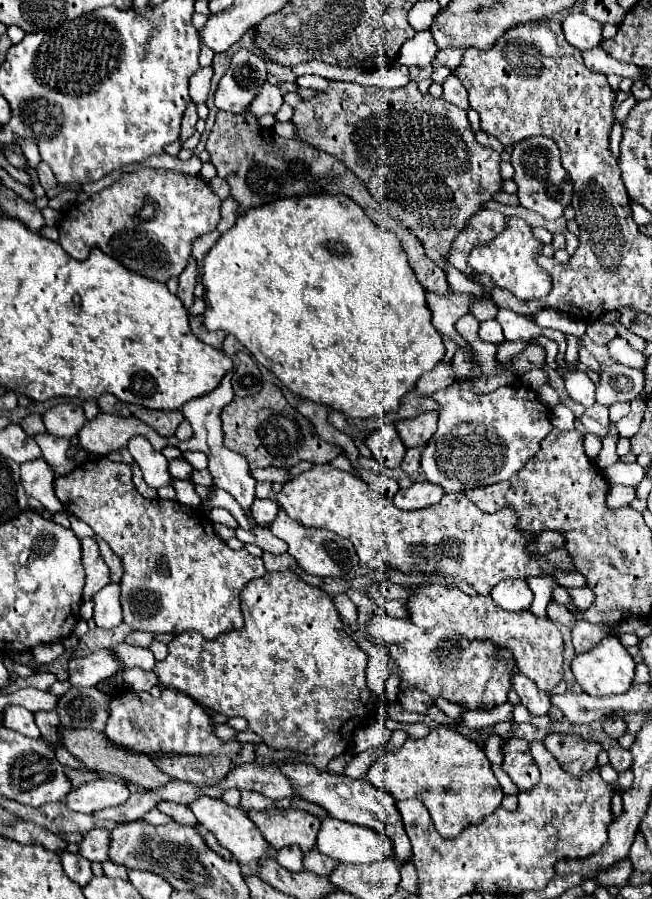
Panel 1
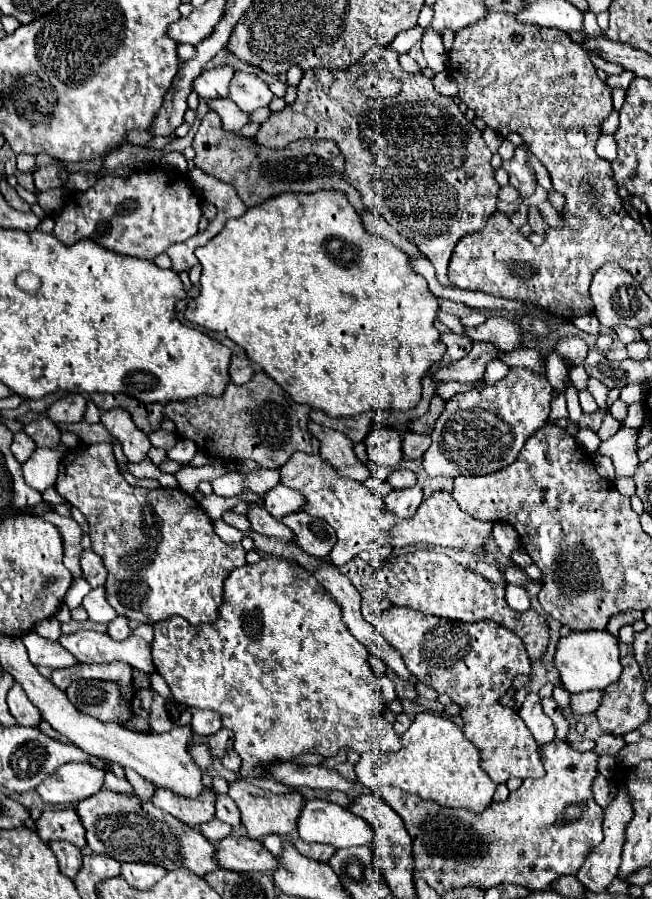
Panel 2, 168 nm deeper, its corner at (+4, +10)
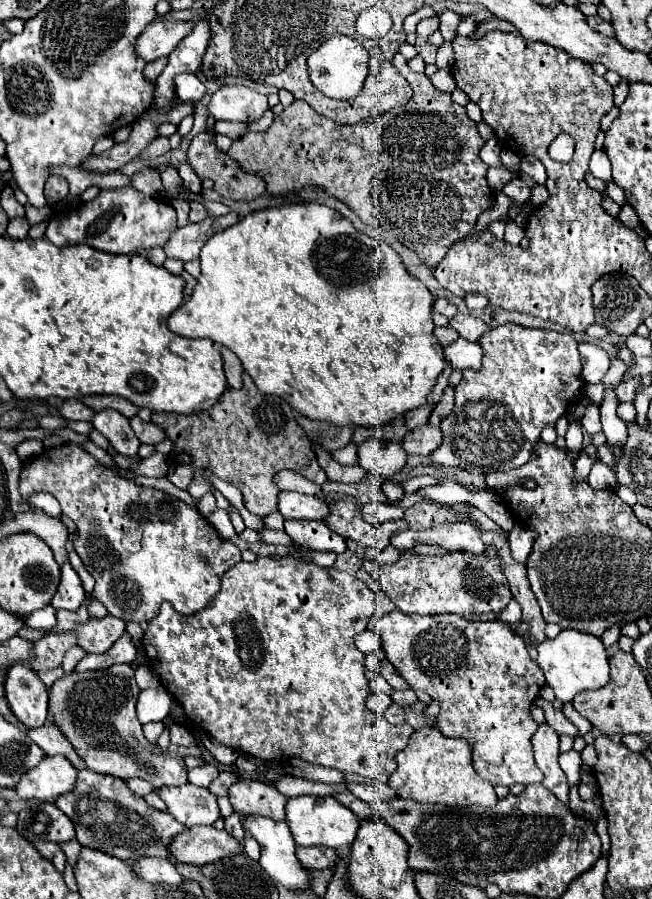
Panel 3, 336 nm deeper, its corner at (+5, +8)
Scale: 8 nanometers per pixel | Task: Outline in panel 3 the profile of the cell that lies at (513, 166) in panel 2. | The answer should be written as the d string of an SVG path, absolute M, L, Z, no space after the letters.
M517 177L517 179L513 179L511 183L507 183L507 185L503 187L503 193L505 193L507 197L515 199L517 203L527 203L529 197L531 197L531 189L527 187L527 183L525 183L523 177Z

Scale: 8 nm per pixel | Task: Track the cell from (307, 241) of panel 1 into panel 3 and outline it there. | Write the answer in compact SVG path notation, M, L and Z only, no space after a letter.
M299 203L299 205L281 205L281 207L267 207L255 213L245 215L235 225L227 227L221 233L215 233L203 247L201 247L201 277L195 285L195 291L189 303L181 305L169 317L169 329L183 335L183 337L205 337L213 343L229 347L243 363L243 369L253 377L259 391L269 395L279 395L291 403L301 415L327 421L333 425L385 425L397 415L403 415L415 407L421 407L431 393L437 375L445 367L443 347L433 335L433 293L415 279L405 265L401 263L399 253L395 253L387 243L373 239L353 227L349 219L327 205L319 203Z

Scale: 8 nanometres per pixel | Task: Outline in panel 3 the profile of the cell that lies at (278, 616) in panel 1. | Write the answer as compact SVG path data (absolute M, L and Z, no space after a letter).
M291 555L281 557L281 559L259 557L253 563L241 561L235 567L231 567L223 575L221 591L211 601L211 607L199 611L197 615L183 617L179 613L175 613L175 609L169 607L169 603L163 603L163 607L159 609L159 615L149 621L149 629L145 631L145 637L143 637L143 647L149 657L149 665L155 667L157 675L161 677L163 687L181 703L187 717L193 723L197 723L201 729L205 729L211 737L215 737L219 743L231 745L237 751L247 751L249 755L259 757L263 761L284 762L291 757L301 757L305 761L311 761L311 763L317 763L323 767L333 767L343 773L351 773L351 783L365 785L368 782L364 780L365 778L361 778L361 775L381 781L395 771L395 767L397 767L395 753L407 747L409 737L413 733L411 727L409 727L409 731L403 731L403 725L391 725L385 719L377 717L367 707L367 697L371 695L371 689L369 689L369 681L365 677L365 673L367 673L365 655L355 647L355 635L367 627L373 611L375 611L375 593L363 581L359 581L357 577L353 577L345 571L339 571L335 567L323 569L313 563L297 561Z

